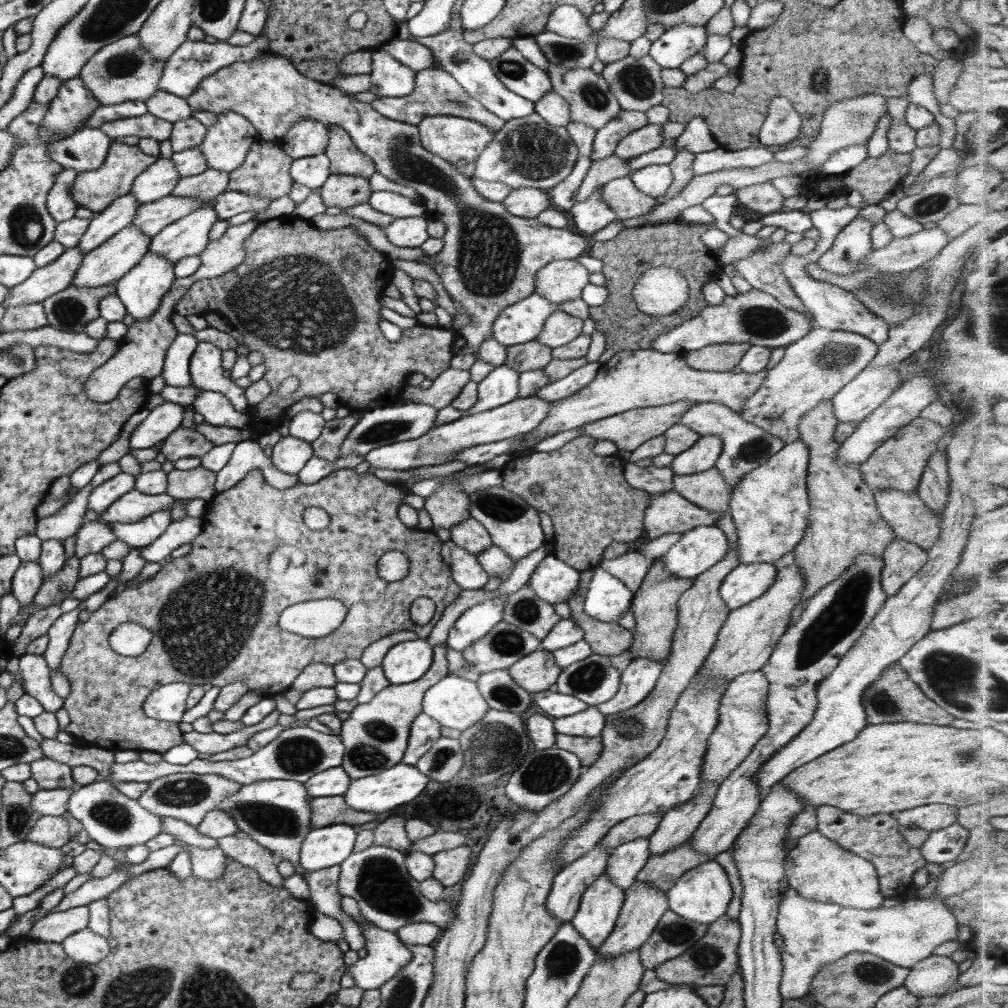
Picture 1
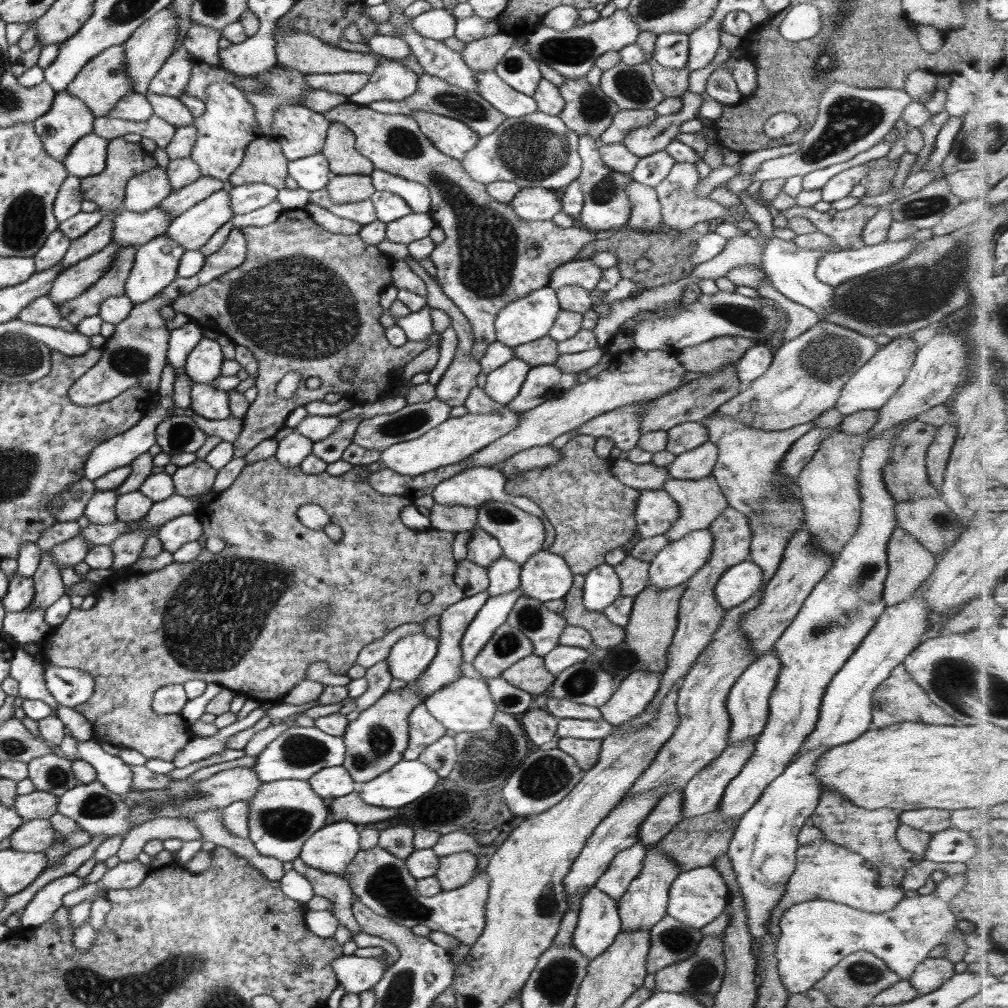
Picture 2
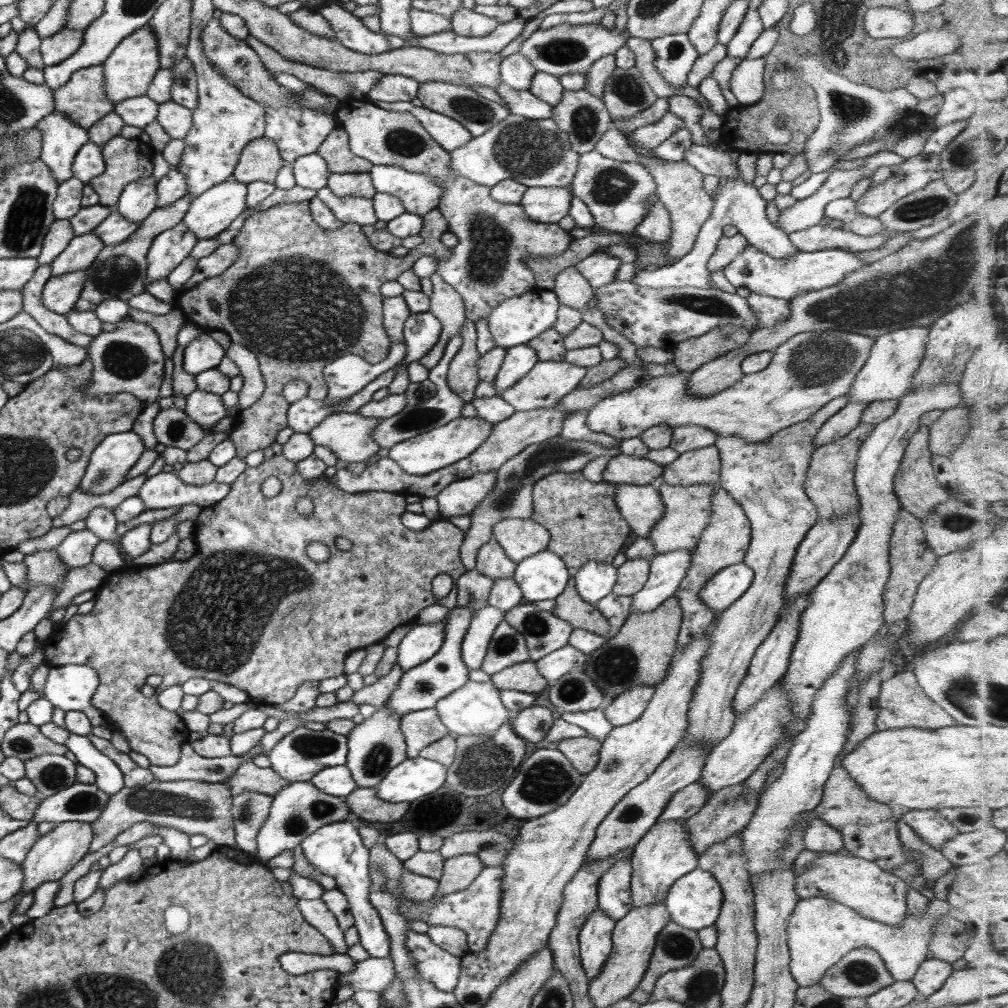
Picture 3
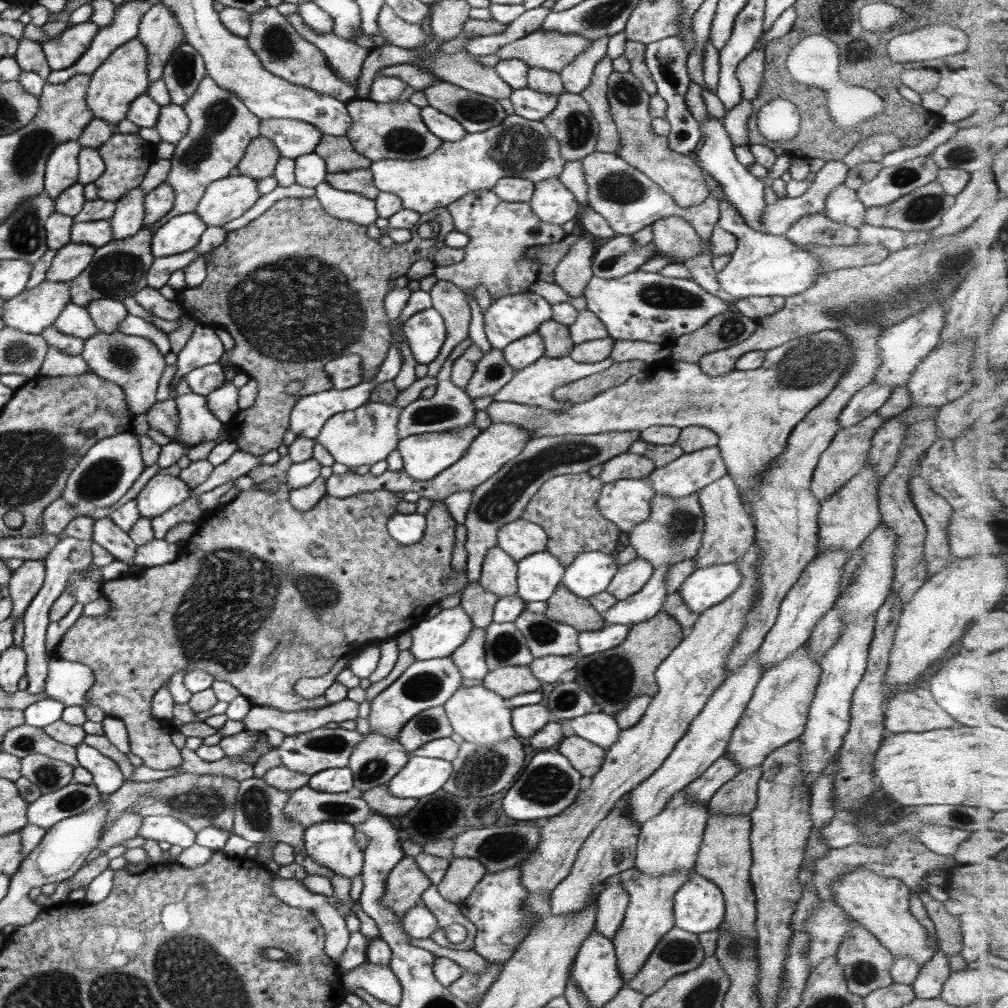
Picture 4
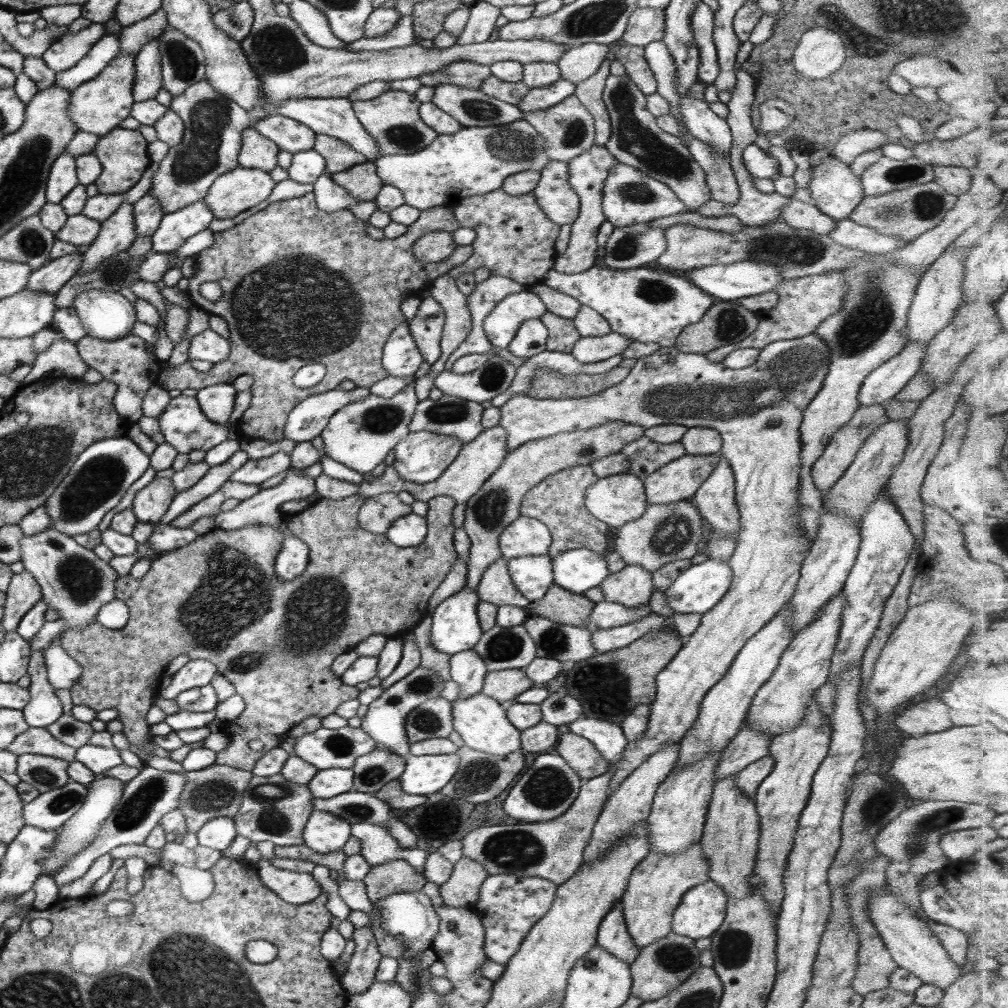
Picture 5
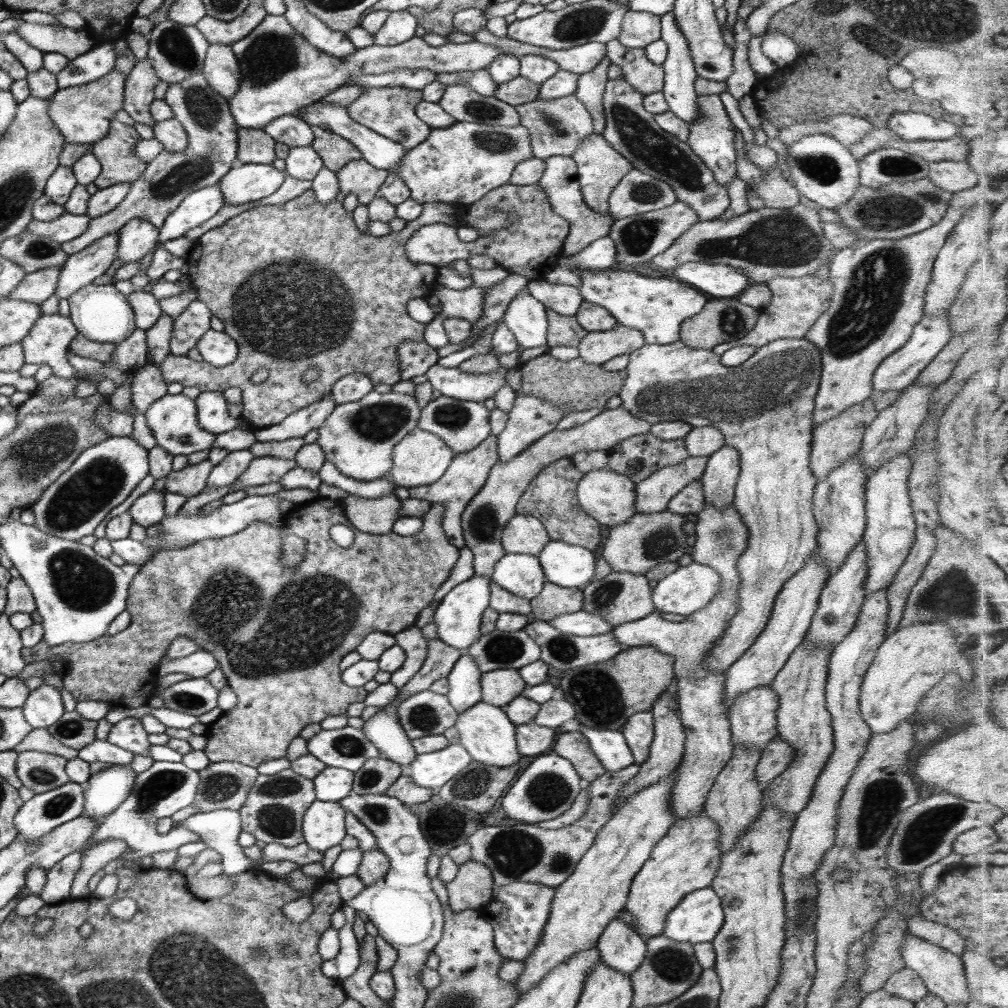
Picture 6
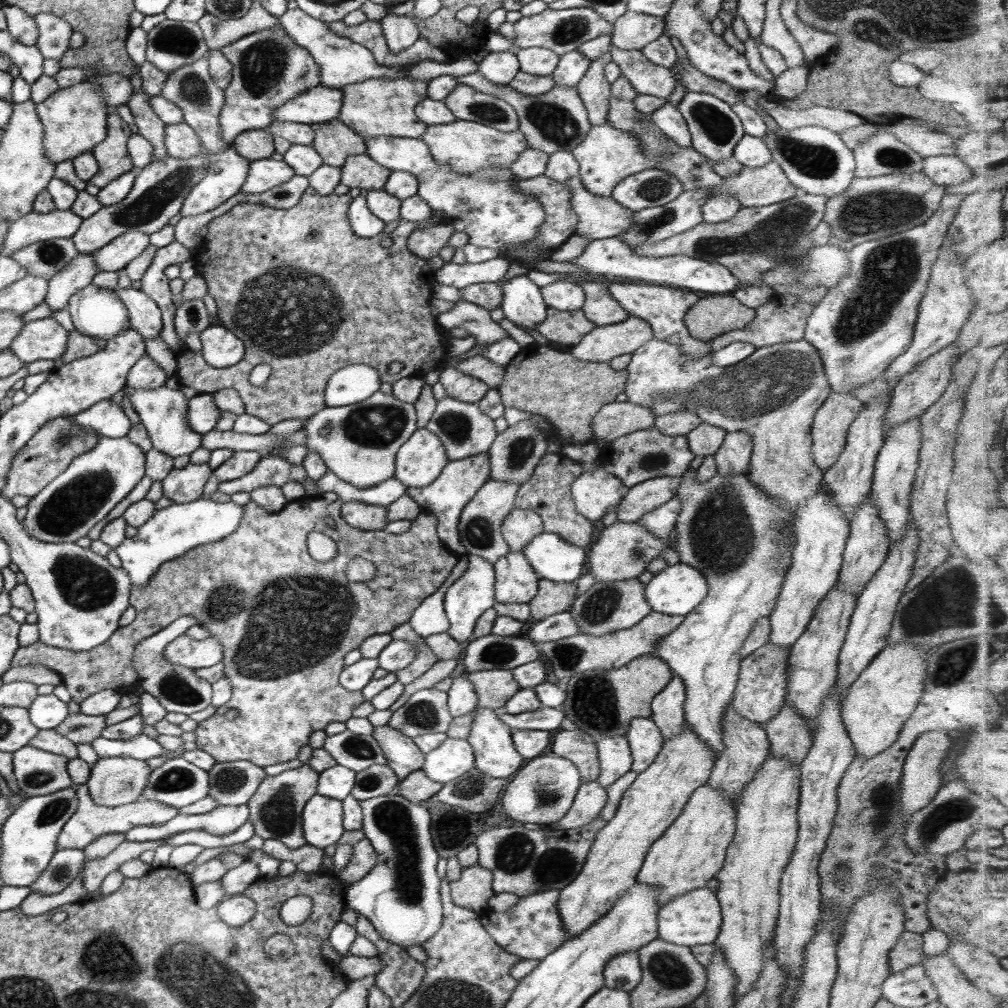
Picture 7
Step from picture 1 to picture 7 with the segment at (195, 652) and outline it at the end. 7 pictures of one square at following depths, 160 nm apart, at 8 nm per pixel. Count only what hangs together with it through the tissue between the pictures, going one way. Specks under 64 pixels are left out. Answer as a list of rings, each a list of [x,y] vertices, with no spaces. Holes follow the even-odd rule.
[[[304,496],[288,501],[278,512],[268,512],[251,499],[242,506],[242,520],[232,535],[191,548],[182,556],[162,563],[144,586],[133,584],[129,604],[135,608],[135,619],[128,626],[119,626],[106,643],[76,652],[38,641],[19,646],[11,666],[39,664],[50,668],[61,677],[71,700],[78,704],[106,688],[123,694],[139,684],[133,665],[136,645],[177,618],[193,616],[198,625],[209,630],[211,636],[221,643],[225,654],[221,663],[232,687],[231,699],[225,706],[218,707],[215,714],[197,724],[194,732],[197,748],[210,754],[216,763],[246,760],[264,768],[297,759],[300,749],[308,745],[314,732],[325,730],[332,722],[346,723],[353,716],[353,710],[365,701],[362,691],[352,692],[340,686],[339,676],[346,653],[359,649],[368,636],[392,632],[398,625],[409,622],[414,609],[440,588],[459,559],[439,539],[437,518],[433,514],[421,511],[409,530],[388,534],[384,530],[364,531],[349,526],[341,517],[342,503],[341,498],[329,503],[321,496]],[[325,516],[334,519],[336,528],[330,528],[324,522]],[[313,531],[322,532],[336,541],[338,554],[332,560],[320,562],[310,556],[307,535]],[[357,556],[376,566],[374,578],[363,583],[348,580],[348,563]],[[228,710],[238,710],[238,716],[226,718]]]

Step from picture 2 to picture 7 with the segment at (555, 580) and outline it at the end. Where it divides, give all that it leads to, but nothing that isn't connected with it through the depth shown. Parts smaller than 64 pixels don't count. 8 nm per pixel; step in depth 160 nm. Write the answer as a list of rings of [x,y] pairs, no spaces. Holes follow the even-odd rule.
[[[510,551],[493,564],[496,603],[530,602],[537,593],[539,576],[522,551]]]

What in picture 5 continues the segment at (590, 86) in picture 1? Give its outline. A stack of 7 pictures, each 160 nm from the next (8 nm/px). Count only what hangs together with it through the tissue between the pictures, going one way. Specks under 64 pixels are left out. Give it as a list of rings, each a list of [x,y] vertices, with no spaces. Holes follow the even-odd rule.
[[[570,95],[551,108],[524,112],[523,119],[527,120],[544,137],[545,153],[550,160],[568,162],[595,144],[594,117],[577,96]]]

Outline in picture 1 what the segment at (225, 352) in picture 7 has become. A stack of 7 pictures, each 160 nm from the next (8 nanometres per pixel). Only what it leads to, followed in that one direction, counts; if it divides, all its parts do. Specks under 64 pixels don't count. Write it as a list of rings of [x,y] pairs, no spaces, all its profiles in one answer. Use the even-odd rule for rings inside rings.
[[[198,342],[189,362],[189,373],[191,374],[194,390],[220,392],[220,394],[224,394],[228,398],[238,412],[248,413],[248,408],[251,406],[246,401],[245,390],[240,389],[236,382],[232,382],[230,378],[224,376],[224,366],[222,364],[223,355],[218,347],[210,342]]]

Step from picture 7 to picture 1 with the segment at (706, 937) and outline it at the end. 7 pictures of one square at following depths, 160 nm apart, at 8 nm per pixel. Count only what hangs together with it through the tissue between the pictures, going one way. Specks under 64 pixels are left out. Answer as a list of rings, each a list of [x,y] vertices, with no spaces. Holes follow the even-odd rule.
[[[714,861],[688,870],[678,881],[671,883],[665,895],[669,902],[669,909],[677,915],[694,923],[710,924],[725,914],[732,900],[733,890],[724,868]]]

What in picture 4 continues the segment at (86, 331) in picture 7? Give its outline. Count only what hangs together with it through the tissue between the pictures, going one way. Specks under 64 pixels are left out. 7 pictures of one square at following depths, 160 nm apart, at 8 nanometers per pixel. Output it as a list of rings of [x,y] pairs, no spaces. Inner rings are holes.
[[[113,298],[90,301],[85,310],[88,312],[90,320],[94,322],[97,332],[108,334],[118,332],[120,322],[128,316],[124,303],[113,300]]]

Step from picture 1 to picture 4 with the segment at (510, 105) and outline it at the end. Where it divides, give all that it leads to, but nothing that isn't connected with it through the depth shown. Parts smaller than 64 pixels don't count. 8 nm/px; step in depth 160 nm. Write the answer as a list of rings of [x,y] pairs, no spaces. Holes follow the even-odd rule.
[[[527,86],[513,89],[510,95],[514,112],[526,120],[540,121],[548,116],[557,105],[558,95],[536,92]]]

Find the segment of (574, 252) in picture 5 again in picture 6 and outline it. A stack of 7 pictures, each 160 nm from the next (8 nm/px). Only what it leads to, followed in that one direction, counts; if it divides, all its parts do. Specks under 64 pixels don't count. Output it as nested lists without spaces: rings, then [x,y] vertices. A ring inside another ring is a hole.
[[[601,134],[583,138],[571,157],[577,164],[577,175],[584,202],[596,212],[609,212],[610,193],[620,179],[633,169],[632,163],[616,152]]]

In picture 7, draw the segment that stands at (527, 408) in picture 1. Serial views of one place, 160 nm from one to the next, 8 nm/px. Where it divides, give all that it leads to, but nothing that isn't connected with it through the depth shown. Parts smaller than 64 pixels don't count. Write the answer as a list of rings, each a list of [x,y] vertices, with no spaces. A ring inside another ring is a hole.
[[[426,427],[417,428],[395,454],[395,473],[407,487],[424,488],[434,482],[449,458],[440,439]]]

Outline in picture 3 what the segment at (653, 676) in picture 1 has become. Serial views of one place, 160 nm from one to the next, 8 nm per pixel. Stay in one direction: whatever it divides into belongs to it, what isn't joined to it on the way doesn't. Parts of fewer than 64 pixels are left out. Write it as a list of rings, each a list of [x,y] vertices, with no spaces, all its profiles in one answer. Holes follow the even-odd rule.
[[[632,685],[620,693],[602,707],[608,723],[623,728],[634,722],[645,711],[654,691],[653,686]]]

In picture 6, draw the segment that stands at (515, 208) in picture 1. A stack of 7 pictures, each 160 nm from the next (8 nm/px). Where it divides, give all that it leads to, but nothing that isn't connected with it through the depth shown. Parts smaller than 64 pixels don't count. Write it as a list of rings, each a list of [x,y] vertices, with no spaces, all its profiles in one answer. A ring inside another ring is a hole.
[[[551,156],[545,163],[542,178],[538,183],[548,195],[553,211],[569,222],[569,237],[562,246],[562,253],[566,257],[574,256],[594,240],[608,235],[615,220],[609,212],[596,212],[584,202],[577,175],[577,164],[572,157]]]

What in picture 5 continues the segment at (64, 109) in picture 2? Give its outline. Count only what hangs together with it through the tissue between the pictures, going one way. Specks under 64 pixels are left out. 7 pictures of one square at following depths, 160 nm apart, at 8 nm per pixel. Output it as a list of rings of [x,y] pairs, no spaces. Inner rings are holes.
[[[65,150],[56,157],[50,169],[45,199],[52,204],[59,203],[78,183],[74,155]]]

